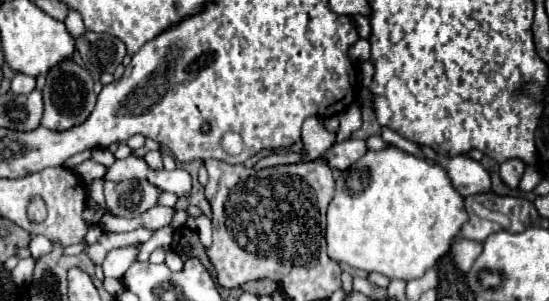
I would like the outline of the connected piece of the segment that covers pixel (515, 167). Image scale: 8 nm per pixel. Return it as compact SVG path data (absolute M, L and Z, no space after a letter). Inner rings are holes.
M518 158L516 160L506 160L504 164L500 164L500 178L502 178L502 182L506 186L510 186L510 188L518 188L520 178L524 174L524 168L526 168L526 164L522 160L518 160Z

